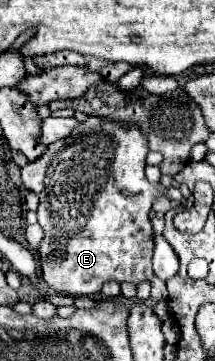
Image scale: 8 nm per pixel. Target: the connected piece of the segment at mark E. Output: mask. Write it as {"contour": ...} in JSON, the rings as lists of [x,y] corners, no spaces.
{"contour":[[[90,116],[80,122],[78,128],[68,136],[68,140],[60,140],[48,146],[46,154],[36,162],[30,162],[22,168],[22,180],[38,198],[38,224],[44,230],[44,238],[38,246],[40,254],[40,270],[44,282],[62,294],[72,296],[90,296],[98,294],[106,280],[116,282],[134,282],[140,284],[144,280],[152,286],[152,300],[160,302],[168,298],[166,284],[154,276],[152,272],[152,224],[148,212],[156,194],[164,194],[160,184],[150,184],[144,176],[148,144],[146,138],[136,130],[136,126],[124,128],[108,122],[106,118]]]}

